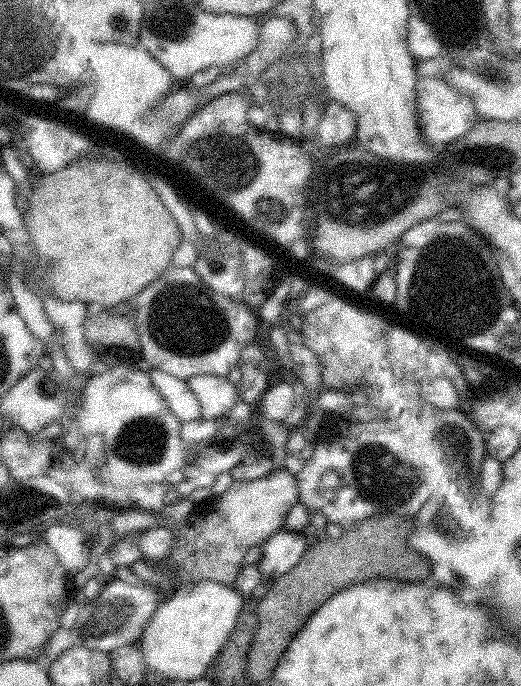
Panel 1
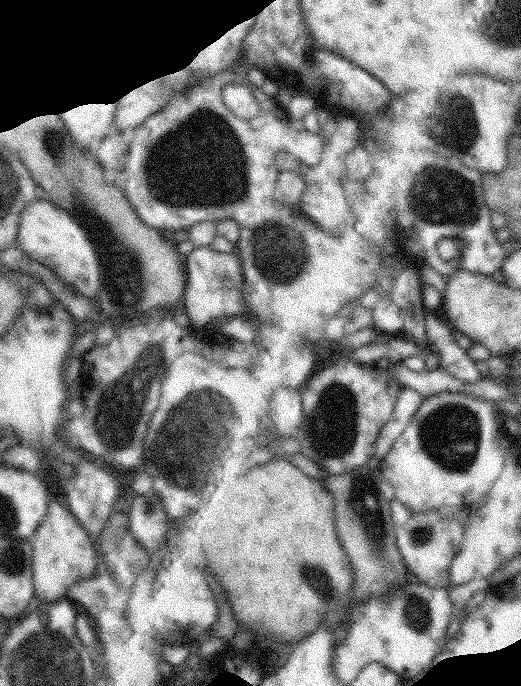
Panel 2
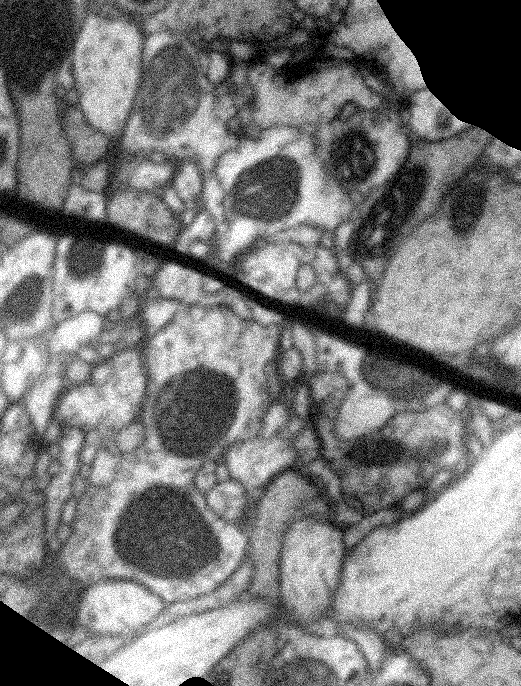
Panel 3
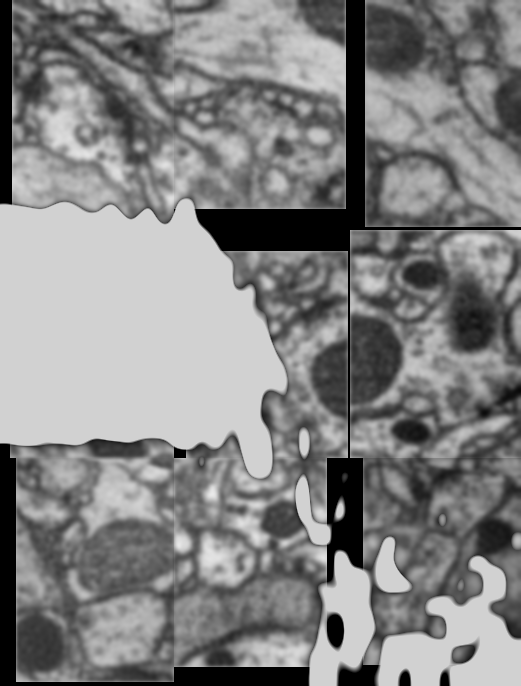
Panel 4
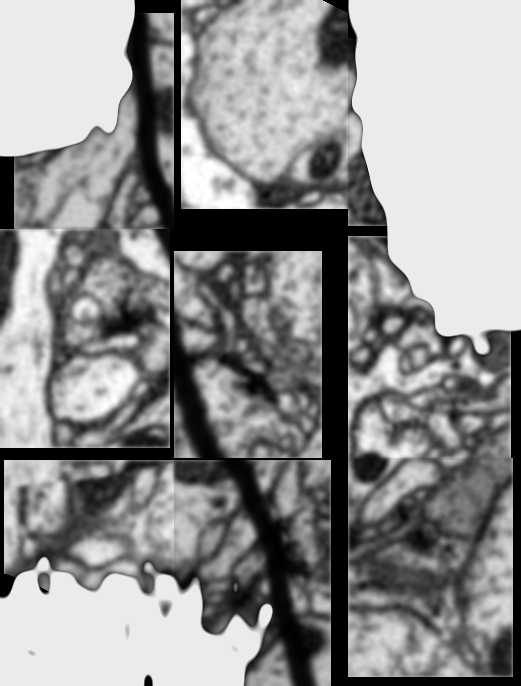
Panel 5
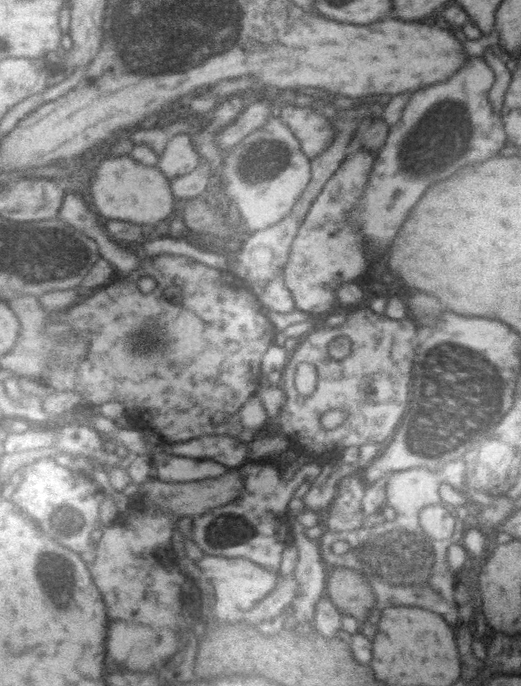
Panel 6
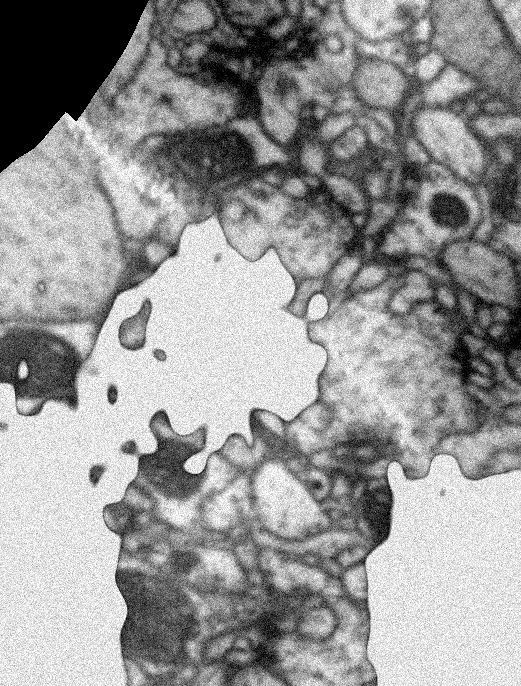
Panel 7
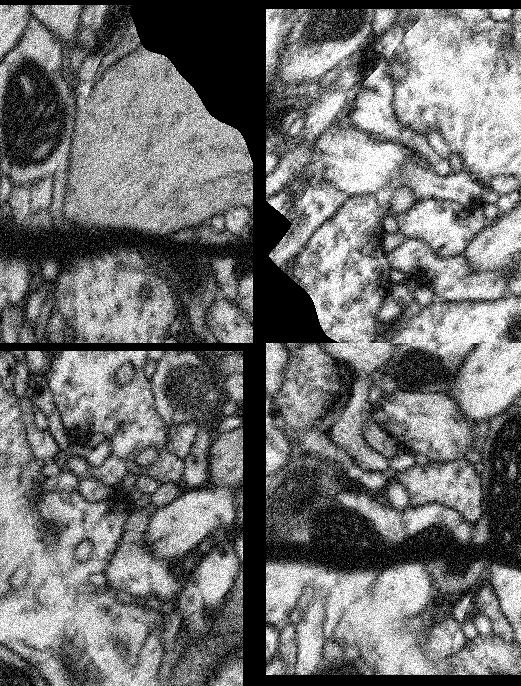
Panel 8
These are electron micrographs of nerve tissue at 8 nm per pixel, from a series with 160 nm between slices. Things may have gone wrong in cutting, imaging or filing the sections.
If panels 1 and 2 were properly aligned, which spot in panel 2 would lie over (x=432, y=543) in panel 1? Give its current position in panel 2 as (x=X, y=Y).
(x=480, y=134)

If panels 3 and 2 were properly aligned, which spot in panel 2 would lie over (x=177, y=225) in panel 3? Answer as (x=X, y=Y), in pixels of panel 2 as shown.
(x=477, y=345)

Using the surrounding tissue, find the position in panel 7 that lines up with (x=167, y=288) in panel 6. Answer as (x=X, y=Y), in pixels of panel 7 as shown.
(x=326, y=421)

